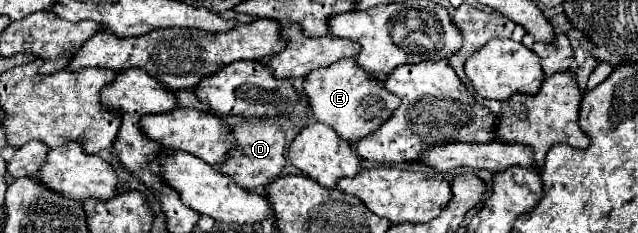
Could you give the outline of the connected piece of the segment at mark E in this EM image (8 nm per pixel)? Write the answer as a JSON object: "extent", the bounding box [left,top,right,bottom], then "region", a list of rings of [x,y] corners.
{"extent":[305,58,401,142],"region":[[[345,58],[337,64],[331,64],[329,68],[321,68],[317,72],[307,74],[305,94],[313,108],[313,116],[319,122],[331,126],[347,142],[363,140],[371,132],[379,130],[381,124],[385,124],[387,118],[395,114],[401,102],[399,96],[387,92],[385,84],[379,78],[371,76],[369,72],[363,72],[363,68],[355,64],[355,58]]]}

